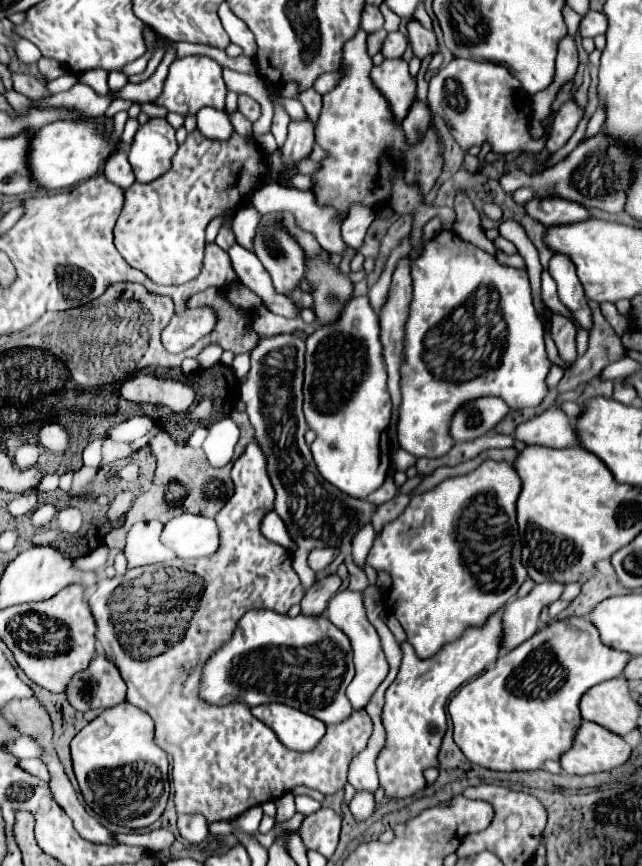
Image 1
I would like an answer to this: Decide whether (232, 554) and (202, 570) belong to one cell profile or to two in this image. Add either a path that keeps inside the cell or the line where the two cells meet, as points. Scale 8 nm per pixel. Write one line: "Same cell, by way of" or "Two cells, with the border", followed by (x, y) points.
Same cell, by way of (216, 566)

